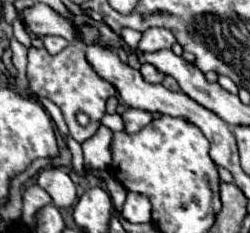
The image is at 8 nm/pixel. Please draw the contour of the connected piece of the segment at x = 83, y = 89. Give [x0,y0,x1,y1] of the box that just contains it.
[28,43,116,143]

